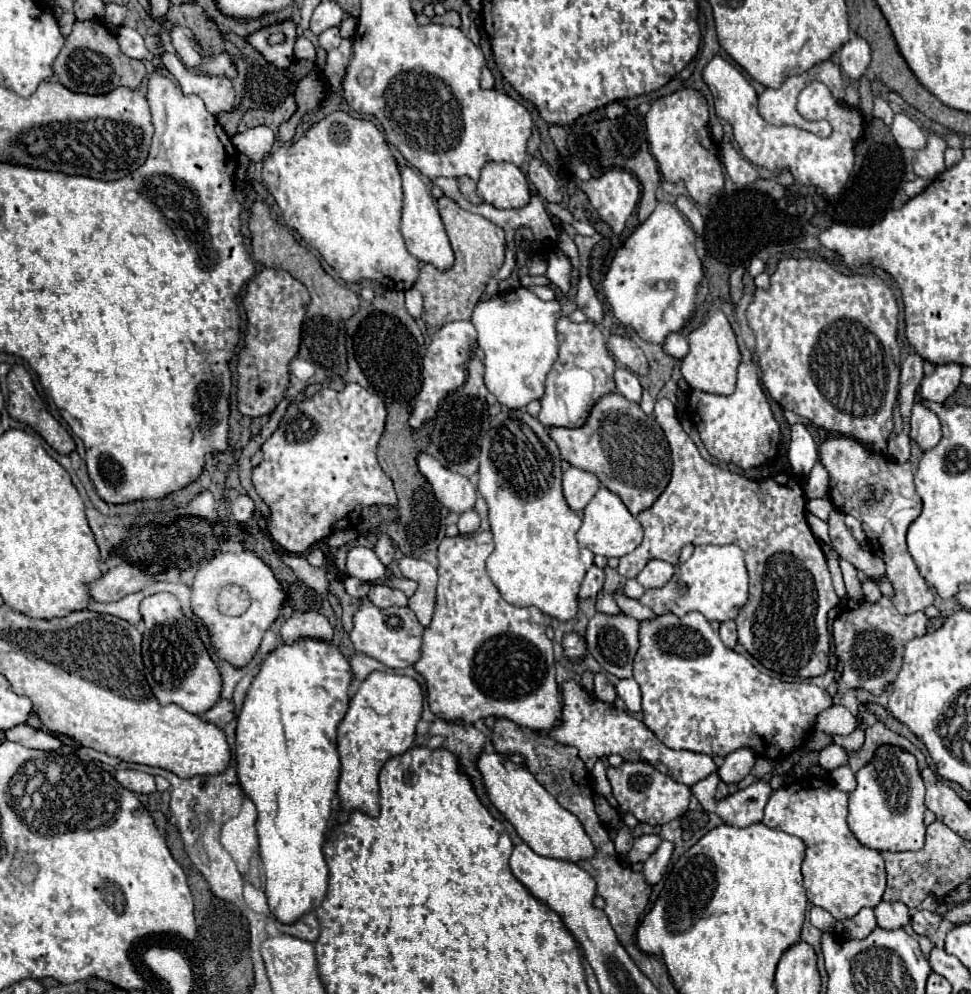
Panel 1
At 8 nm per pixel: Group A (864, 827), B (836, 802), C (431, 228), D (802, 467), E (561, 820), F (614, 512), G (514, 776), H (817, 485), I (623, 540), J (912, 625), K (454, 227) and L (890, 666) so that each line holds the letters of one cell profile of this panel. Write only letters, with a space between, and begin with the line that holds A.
A
B
C
D
E G
F I
H
J L
K

